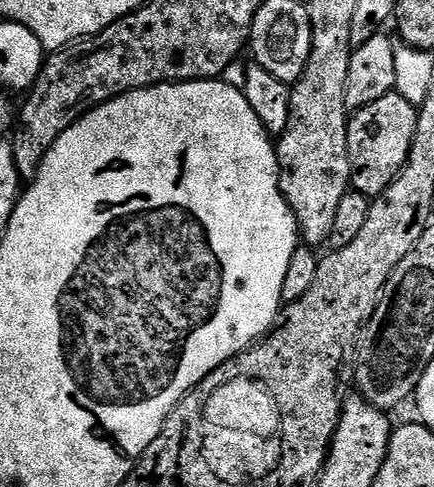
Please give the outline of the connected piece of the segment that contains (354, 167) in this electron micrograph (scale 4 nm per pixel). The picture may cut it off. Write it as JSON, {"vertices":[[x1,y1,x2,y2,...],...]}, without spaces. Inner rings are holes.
{"vertices":[[398,92,368,103,349,118,346,127,348,159,350,160,350,184,353,192,363,193,366,199,379,197,392,184,406,166,406,160,416,135,418,109]]}

